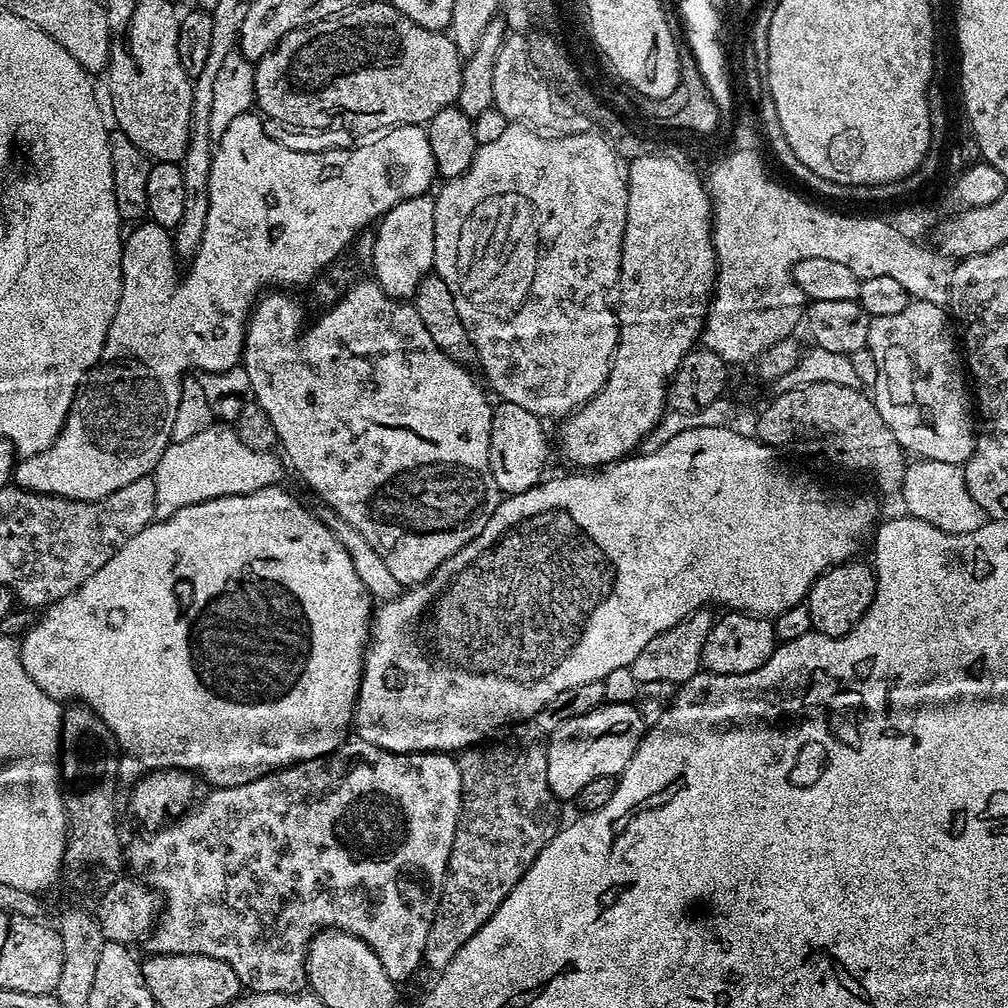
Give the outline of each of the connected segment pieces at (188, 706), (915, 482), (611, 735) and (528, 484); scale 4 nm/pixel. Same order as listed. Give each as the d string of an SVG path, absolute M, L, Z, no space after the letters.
M269 486L254 490L250 494L223 496L222 498L207 500L201 504L182 506L173 516L165 516L146 525L141 532L134 534L134 538L130 538L130 542L123 544L112 555L110 562L106 562L106 566L102 566L102 570L94 570L94 574L90 574L90 578L86 578L86 582L82 582L80 588L66 594L55 604L47 605L46 610L41 611L35 617L35 623L23 633L22 639L19 641L20 661L26 670L26 674L30 674L30 678L34 678L34 682L38 682L38 686L42 691L57 702L83 702L94 709L98 714L98 718L102 718L102 722L106 722L106 726L112 731L112 737L116 739L117 745L125 753L128 751L144 767L144 770L180 768L183 772L193 774L204 772L204 776L209 780L209 785L212 788L233 788L239 784L257 780L258 777L266 776L270 772L287 768L293 764L300 764L304 760L316 760L319 756L328 756L330 753L335 752L341 744L349 739L350 729L354 724L356 697L360 694L360 676L364 672L364 655L370 641L370 625L374 620L374 600L369 595L363 582L359 580L350 554L340 544L339 538L332 532L331 527L327 523L323 524L306 505L299 504L286 489L280 487Z
M913 459L905 467L898 496L899 499L904 499L903 511L907 515L918 518L922 522L930 522L930 526L938 526L938 530L955 536L970 534L986 523L982 506L978 506L978 502L974 502L970 490L966 490L964 469L958 464Z
M609 704L590 710L570 722L562 722L546 740L548 745L548 769L546 778L557 801L575 801L577 794L594 778L619 777L624 767L634 758L646 725L640 717L639 707L632 704Z
M500 400L493 407L490 418L490 474L504 496L522 494L541 483L545 475L544 463L548 460L548 440L541 417L530 414L515 402Z

